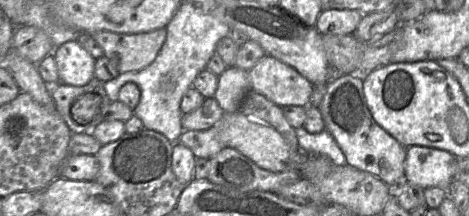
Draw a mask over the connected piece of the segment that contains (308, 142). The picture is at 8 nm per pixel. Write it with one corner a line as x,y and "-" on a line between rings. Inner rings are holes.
303,127
295,130
298,145
305,154
319,154
328,157
338,166
347,165
346,158
335,141
334,137
328,130
312,134

